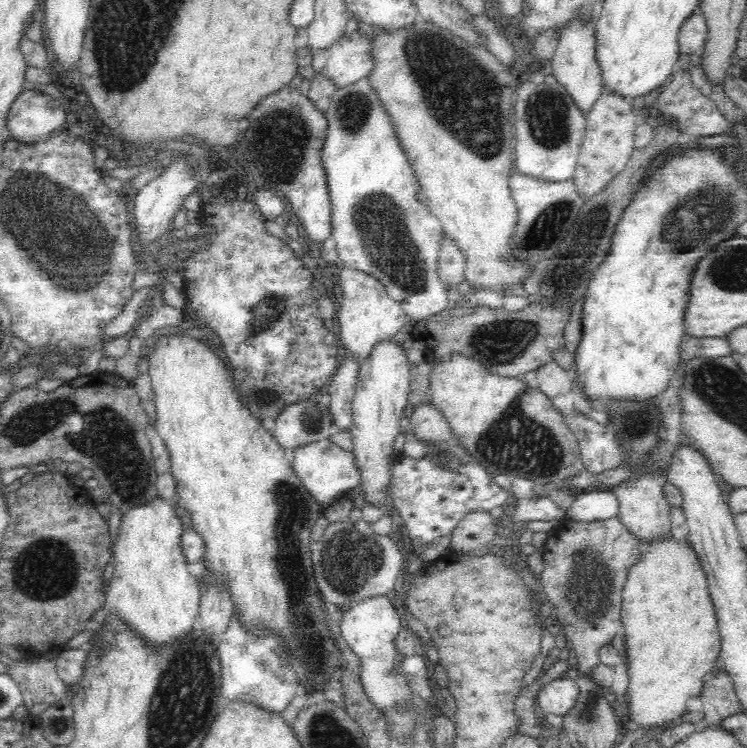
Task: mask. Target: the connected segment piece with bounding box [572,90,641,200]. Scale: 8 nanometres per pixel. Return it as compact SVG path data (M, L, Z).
M605 90L586 119L585 135L572 181L577 187L577 193L587 200L600 194L611 179L626 166L633 154L634 131L641 119L633 111L630 101L622 99L620 94Z

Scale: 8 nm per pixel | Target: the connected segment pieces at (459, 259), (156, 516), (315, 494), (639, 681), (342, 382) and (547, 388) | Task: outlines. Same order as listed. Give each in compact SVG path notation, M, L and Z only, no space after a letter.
M446 233L441 239L437 271L447 289L456 288L456 285L465 279L466 255Z
M159 497L134 508L126 517L122 517L113 548L115 569L104 605L106 610L115 612L117 618L125 622L146 646L170 646L172 642L180 642L186 634L192 632L194 622L199 618L201 590L197 578L189 572L181 549L181 534L186 527L182 525L179 514L175 504Z
M329 439L308 443L292 453L295 456L293 470L311 497L326 508L338 499L344 498L348 491L360 484L360 474L354 465L354 455L330 443Z
M655 539L648 552L630 568L621 598L628 686L625 692L629 721L627 729L652 729L676 724L688 710L688 702L700 697L704 676L715 666L721 653L717 616L708 591L707 579L689 542Z
M347 355L342 361L324 391L330 394L331 400L327 405L327 411L333 419L333 426L336 431L346 432L351 430L353 421L352 403L359 379L357 374L360 362L352 360Z
M553 360L537 366L535 371L537 387L548 398L555 398L558 394L566 394L571 391L573 380L570 378L570 374Z

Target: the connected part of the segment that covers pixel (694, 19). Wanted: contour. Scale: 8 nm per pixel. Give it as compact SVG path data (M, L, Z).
M700 8L694 10L690 17L686 17L678 34L680 54L687 54L696 58L704 48L708 38L708 28Z

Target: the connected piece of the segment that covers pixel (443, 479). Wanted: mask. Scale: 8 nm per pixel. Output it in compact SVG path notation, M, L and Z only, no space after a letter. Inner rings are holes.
M398 455L393 464L393 480L389 493L391 502L404 520L403 529L414 542L428 547L442 536L448 536L458 524L471 512L486 511L506 507L506 490L498 487L484 472L478 468L481 464L466 464L460 468L460 474L450 474L438 458L414 460Z

